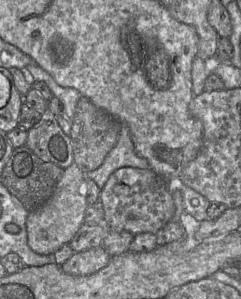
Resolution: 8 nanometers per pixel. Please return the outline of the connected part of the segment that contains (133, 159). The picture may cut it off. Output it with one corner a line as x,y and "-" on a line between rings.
122,125
118,141
108,153
102,165
96,170
85,174
86,177
95,181
102,188
110,175
123,167
149,168
148,161
137,154
129,128
126,125

